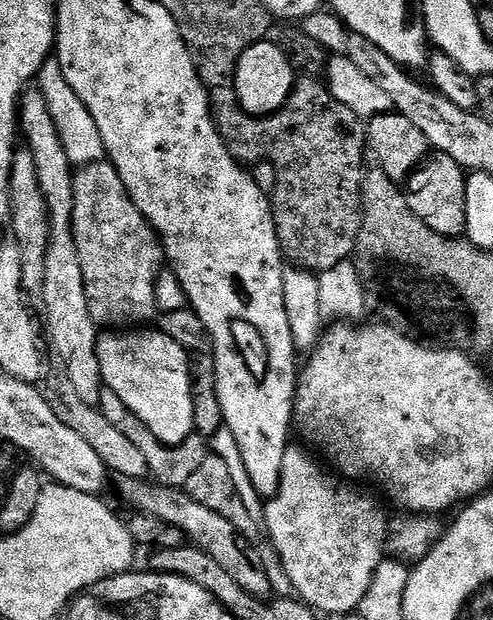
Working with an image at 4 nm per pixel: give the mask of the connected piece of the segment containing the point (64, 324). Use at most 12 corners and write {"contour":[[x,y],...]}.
{"contour":[[71,223],[57,225],[45,294],[50,344],[80,399],[99,407],[100,330]]}

